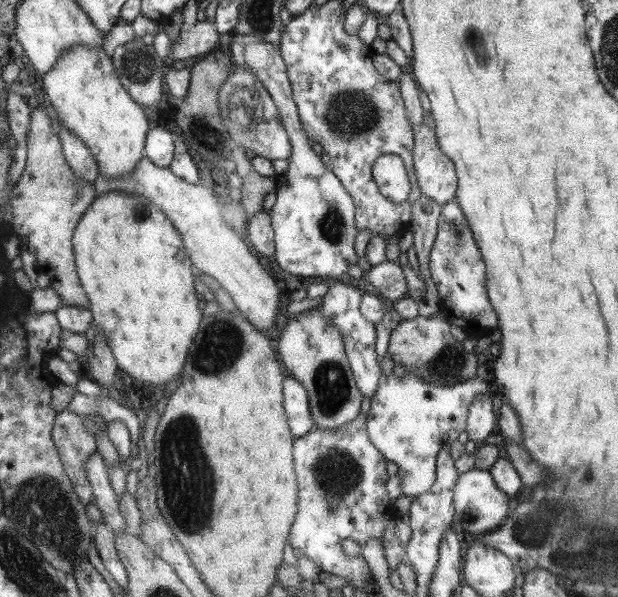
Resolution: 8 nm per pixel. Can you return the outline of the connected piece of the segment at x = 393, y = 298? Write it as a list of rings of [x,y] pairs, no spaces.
[[[386,260],[371,266],[362,278],[367,279],[368,288],[378,293],[389,305],[407,297],[407,280],[402,266],[397,262]]]

